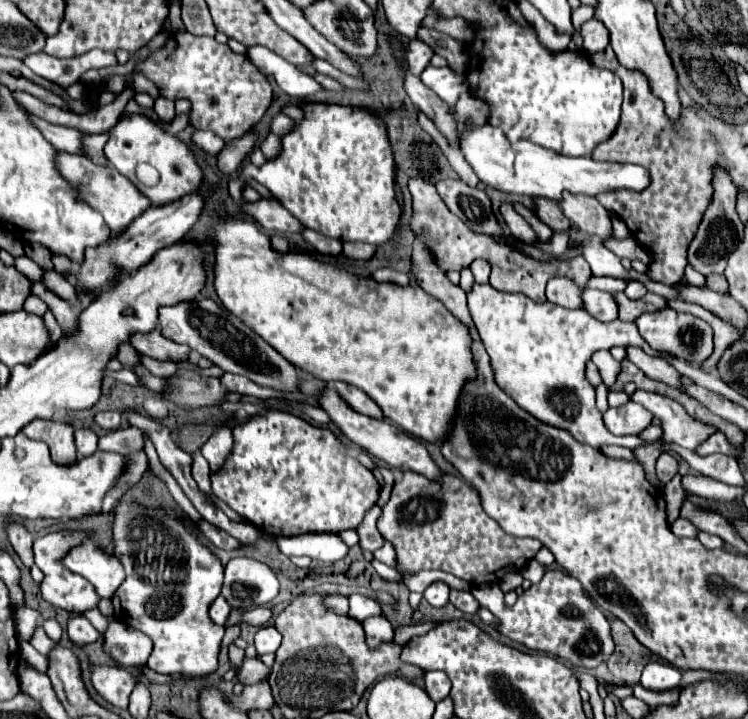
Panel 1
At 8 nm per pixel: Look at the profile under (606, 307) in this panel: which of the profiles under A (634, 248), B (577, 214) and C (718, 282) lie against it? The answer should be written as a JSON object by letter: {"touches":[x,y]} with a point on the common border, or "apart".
{"A":"apart","B":"apart","C":"apart"}

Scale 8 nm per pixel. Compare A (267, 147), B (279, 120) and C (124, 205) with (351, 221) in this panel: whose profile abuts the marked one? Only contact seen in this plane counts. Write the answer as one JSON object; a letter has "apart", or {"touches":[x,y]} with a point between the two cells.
{"A":{"touches":[279,152]},"B":{"touches":[288,131]},"C":"apart"}

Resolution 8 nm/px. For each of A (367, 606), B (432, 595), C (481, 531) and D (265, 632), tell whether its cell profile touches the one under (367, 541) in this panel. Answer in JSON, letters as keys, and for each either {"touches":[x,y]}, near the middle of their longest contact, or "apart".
{"A":"apart","B":"apart","C":{"touches":[377,528]},"D":"apart"}

